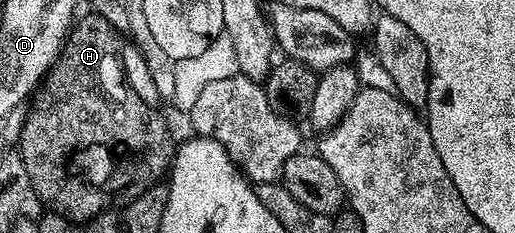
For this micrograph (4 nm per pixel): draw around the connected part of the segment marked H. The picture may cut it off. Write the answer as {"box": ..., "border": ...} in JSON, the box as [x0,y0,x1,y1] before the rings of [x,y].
{"box":[19,16,175,216],"border":[[[88,16],[82,21],[80,18],[70,28],[69,36],[61,46],[61,54],[36,90],[33,106],[28,106],[25,114],[25,126],[19,142],[19,154],[30,176],[31,187],[37,185],[42,197],[77,216],[96,213],[110,201],[124,200],[140,193],[164,169],[166,162],[173,162],[175,152],[175,140],[169,134],[164,119],[157,114],[158,110],[143,103],[143,99],[139,99],[139,95],[135,95],[125,82],[118,30],[107,23],[107,19]]]}

